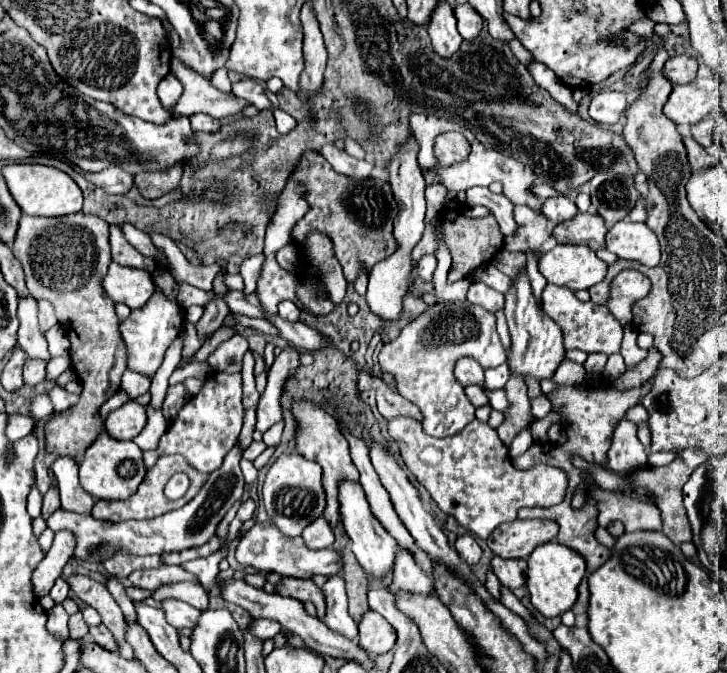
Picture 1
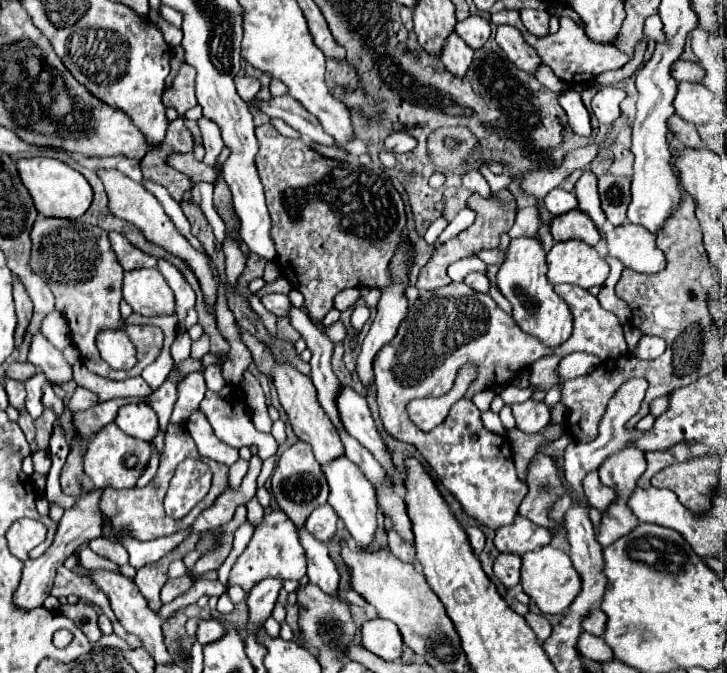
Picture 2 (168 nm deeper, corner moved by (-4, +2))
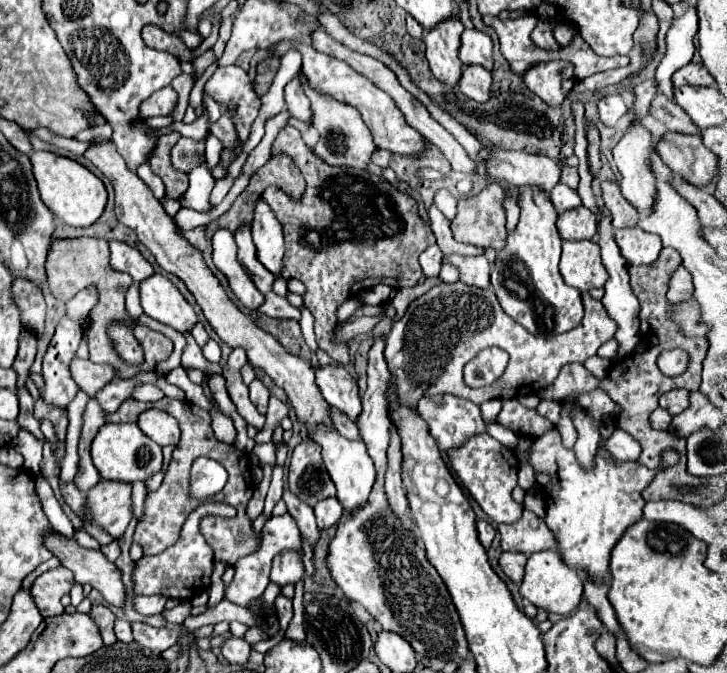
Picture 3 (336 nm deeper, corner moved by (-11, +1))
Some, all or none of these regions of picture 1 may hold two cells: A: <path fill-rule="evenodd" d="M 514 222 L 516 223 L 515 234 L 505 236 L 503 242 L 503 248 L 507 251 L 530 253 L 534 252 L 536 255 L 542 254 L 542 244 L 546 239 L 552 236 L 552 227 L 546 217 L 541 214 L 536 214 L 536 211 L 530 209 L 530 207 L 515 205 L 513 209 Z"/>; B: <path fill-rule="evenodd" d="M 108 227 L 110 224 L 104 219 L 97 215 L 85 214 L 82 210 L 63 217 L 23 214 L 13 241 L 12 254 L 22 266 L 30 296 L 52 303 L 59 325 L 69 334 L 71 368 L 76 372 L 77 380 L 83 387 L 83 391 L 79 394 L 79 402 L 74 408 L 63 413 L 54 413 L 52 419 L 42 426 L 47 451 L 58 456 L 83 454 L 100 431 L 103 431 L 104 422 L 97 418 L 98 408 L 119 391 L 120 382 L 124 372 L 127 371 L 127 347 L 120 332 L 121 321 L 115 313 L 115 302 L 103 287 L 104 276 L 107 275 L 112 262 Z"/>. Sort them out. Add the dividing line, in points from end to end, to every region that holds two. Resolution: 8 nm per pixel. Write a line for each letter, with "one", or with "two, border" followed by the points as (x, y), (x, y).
A: one
B: one

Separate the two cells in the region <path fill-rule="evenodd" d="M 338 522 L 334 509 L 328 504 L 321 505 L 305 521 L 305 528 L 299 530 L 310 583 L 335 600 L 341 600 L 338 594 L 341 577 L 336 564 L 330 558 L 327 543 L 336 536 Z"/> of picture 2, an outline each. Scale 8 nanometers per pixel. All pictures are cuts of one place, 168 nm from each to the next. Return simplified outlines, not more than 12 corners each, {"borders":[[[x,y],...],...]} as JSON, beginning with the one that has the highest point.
{"borders":[[[321,505],[305,521],[305,529],[322,543],[336,536],[339,518]],[[305,528],[299,535],[305,549],[310,583],[335,600],[340,572],[327,544]]]}

